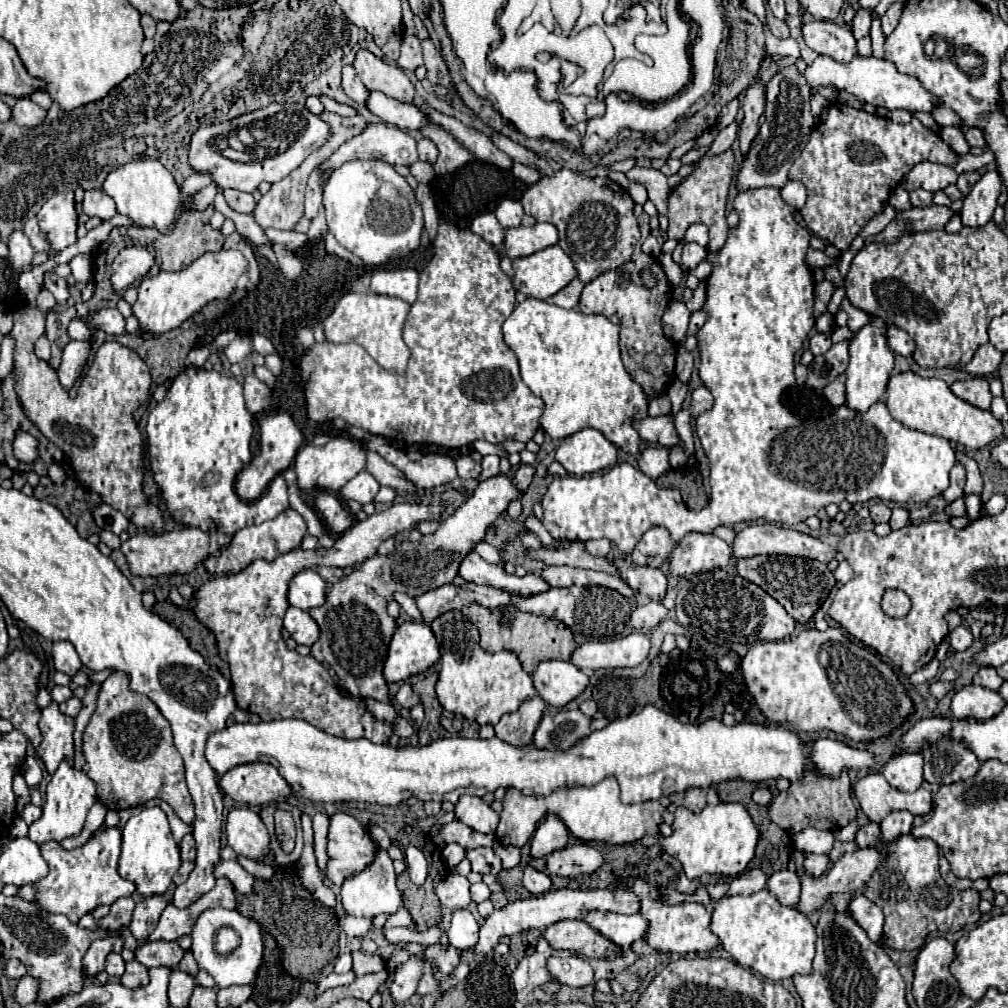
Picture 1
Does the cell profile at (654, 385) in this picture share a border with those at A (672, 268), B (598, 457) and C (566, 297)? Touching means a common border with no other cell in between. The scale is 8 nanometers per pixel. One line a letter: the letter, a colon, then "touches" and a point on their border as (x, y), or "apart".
A: touches (664, 273)
B: apart
C: touches (580, 295)

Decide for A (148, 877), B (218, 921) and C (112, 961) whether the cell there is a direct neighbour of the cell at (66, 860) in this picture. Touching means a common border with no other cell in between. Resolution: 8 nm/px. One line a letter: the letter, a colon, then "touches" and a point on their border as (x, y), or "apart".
A: touches (118, 861)
B: apart
C: apart

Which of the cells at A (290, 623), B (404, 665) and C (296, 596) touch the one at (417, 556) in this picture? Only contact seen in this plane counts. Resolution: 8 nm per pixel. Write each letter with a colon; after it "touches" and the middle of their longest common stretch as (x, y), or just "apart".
A: touches (317, 627)
B: touches (386, 657)
C: touches (323, 602)

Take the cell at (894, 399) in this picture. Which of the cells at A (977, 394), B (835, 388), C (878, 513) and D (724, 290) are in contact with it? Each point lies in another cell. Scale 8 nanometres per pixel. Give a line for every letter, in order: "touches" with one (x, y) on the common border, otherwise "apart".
A: touches (967, 401)
B: apart
C: apart
D: touches (911, 428)

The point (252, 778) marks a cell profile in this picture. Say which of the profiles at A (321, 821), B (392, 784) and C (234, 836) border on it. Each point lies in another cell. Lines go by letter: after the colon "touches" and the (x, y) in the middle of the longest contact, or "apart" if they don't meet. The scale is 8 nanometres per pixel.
A: apart
B: touches (262, 761)
C: touches (246, 806)

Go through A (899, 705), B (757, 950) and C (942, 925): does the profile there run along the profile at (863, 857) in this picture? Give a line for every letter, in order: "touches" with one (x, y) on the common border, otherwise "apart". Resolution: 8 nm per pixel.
A: apart
B: touches (800, 911)
C: touches (877, 866)

